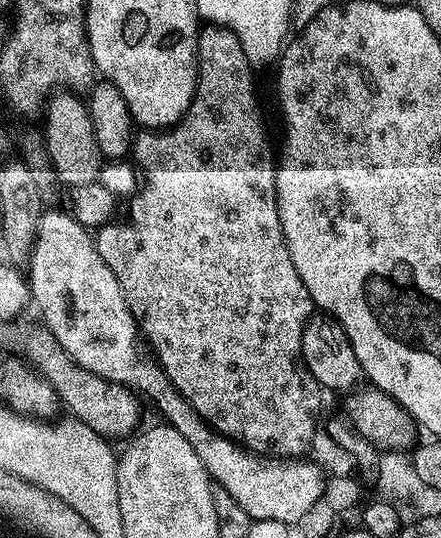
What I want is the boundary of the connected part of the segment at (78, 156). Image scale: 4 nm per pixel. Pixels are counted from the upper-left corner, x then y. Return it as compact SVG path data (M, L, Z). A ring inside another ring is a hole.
M69 93L56 94L48 100L43 111L43 116L45 115L45 128L43 128L45 148L51 157L58 180L69 189L98 182L103 168L103 156L97 149L88 106L82 100L80 103L77 99L80 98Z

